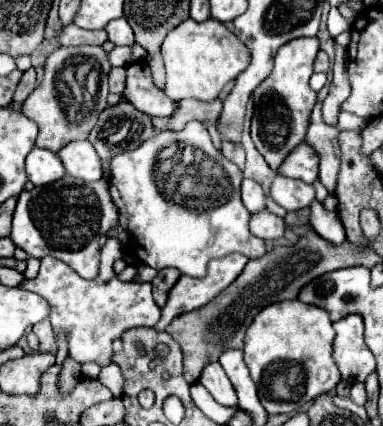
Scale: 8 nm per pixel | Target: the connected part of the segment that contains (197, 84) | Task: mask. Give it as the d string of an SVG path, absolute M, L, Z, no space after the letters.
M188 19L172 29L162 43L162 57L166 65L164 91L174 101L214 101L218 99L224 85L228 81L234 81L250 63L250 53L246 45L216 19L206 19L204 23Z

